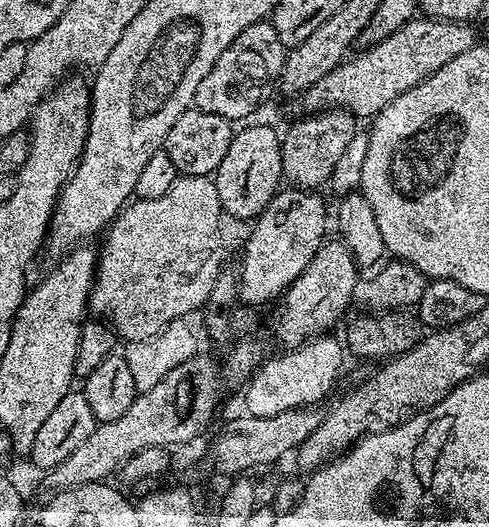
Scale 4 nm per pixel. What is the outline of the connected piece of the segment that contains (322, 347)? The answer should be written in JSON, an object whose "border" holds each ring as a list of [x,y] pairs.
{"border":[[[325,335],[297,349],[280,351],[277,357],[270,358],[265,365],[263,362],[247,382],[248,390],[244,393],[247,412],[254,417],[269,417],[282,415],[282,411],[291,409],[319,406],[319,401],[335,387],[346,358],[345,346],[337,341],[332,335]]]}

